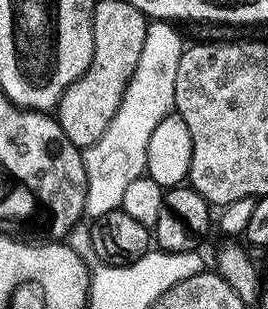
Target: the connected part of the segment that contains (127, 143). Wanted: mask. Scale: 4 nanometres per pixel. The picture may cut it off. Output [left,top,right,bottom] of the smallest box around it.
[83,21,186,217]

